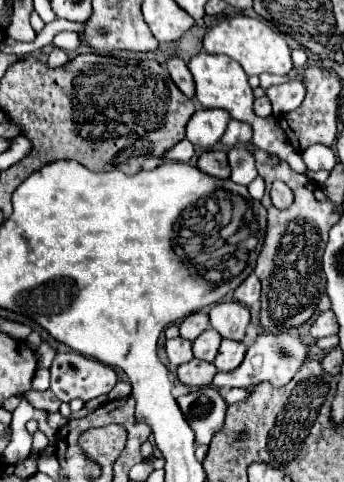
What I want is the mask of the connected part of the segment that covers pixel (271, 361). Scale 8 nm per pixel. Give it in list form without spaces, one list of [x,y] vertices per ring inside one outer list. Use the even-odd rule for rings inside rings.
[[[264,332],[248,348],[244,362],[232,372],[218,372],[212,380],[212,386],[216,386],[218,390],[220,388],[236,388],[236,386],[238,388],[254,388],[260,382],[270,382],[274,386],[284,386],[286,382],[292,380],[296,370],[306,360],[306,352],[308,352],[308,348],[300,342],[300,336],[296,336],[292,332],[282,332],[282,334]]]

